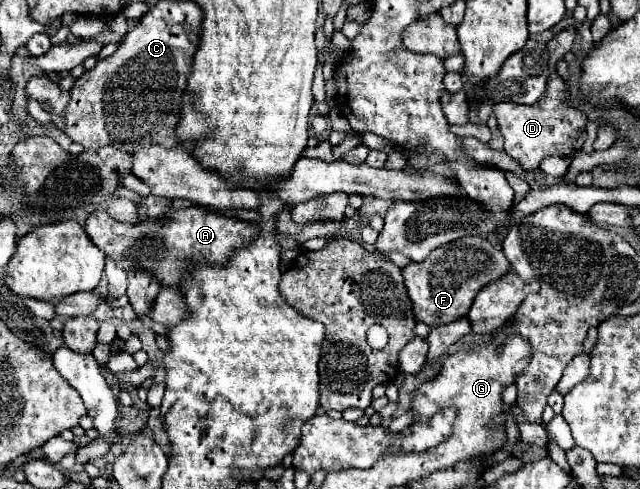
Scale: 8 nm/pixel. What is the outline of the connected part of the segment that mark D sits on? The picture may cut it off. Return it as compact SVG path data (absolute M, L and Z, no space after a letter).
M568 27L562 33L558 33L552 41L548 41L548 55L550 55L550 75L548 75L548 85L546 93L538 103L534 105L516 105L510 101L502 101L494 105L494 115L498 119L498 129L504 137L504 151L518 161L526 171L536 171L540 161L552 155L558 157L568 157L576 151L574 143L586 133L586 115L580 109L574 109L566 99L568 99L568 89L560 75L556 73L558 61L572 49L576 39L576 29Z

